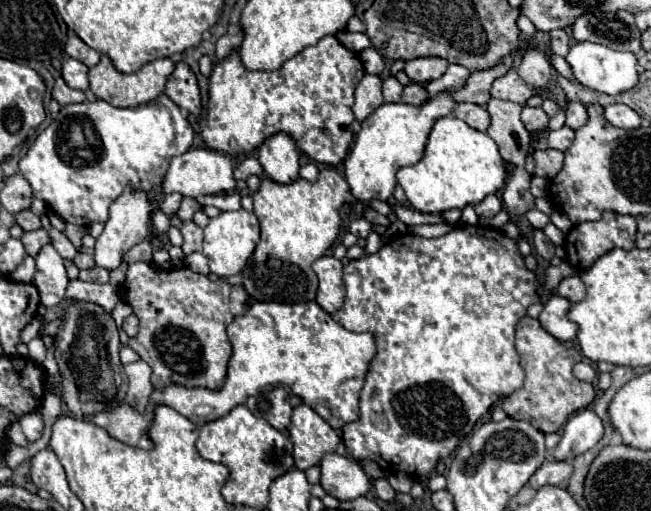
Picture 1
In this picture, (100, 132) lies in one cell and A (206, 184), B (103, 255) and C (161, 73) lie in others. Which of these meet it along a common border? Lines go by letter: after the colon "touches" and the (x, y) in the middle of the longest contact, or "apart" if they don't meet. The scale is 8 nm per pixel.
A: touches (168, 164)
B: touches (120, 194)
C: touches (127, 107)

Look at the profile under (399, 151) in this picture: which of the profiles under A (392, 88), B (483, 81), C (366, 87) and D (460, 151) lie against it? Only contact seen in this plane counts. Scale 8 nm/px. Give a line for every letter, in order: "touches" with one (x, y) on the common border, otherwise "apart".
A: touches (392, 102)
B: touches (451, 97)
C: touches (372, 112)
D: touches (423, 149)

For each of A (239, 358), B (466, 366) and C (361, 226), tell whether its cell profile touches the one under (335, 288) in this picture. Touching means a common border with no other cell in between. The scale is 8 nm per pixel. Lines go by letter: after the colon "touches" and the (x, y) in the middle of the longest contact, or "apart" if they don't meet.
A: touches (321, 307)
B: touches (344, 291)
C: apart

